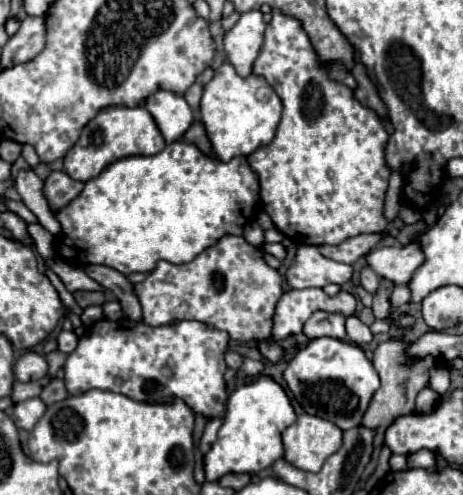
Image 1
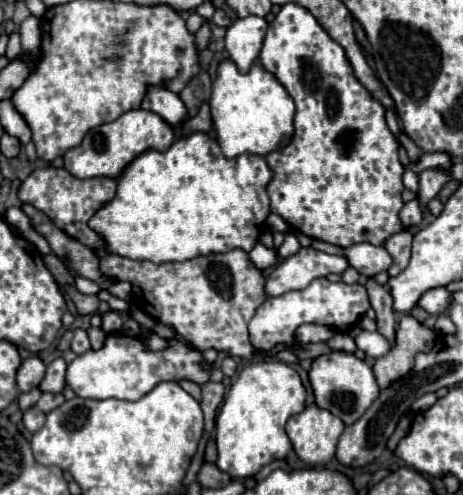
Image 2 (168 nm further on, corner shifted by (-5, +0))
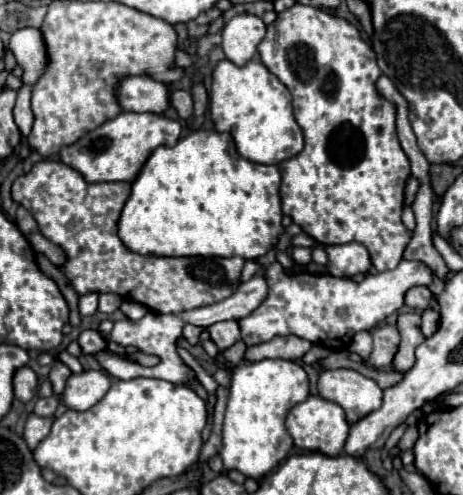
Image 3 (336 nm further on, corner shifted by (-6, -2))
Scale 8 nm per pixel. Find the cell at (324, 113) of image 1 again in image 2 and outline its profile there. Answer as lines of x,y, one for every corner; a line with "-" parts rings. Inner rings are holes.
284,4
282,10
276,14
274,22
268,26
268,32
266,32
266,38
264,38
264,44
262,44
262,50
260,50
260,64
272,72
280,84
288,90
288,94
292,96
294,104
296,104
296,114
294,114
294,134
292,134
292,140
288,142
288,146
280,148
280,150
274,150
266,156
266,162
272,170
272,180
268,184
268,198
270,198
270,210
278,216
282,216
296,232
300,234
306,234
314,240
324,240
324,242
330,242
330,244
336,244
336,246
342,246
342,248
348,248
352,244
360,244
360,242
368,242
368,244
374,244
374,246
382,246
384,240
400,230
404,230
400,218
398,218
398,212
400,208
404,206
400,194
404,190
404,184
402,184
402,164
398,160
398,140
396,136
390,132
386,120
384,120
384,106
370,96
370,92
356,80
354,72
352,72
352,66
342,50
342,46
338,42
334,42
326,32
324,28
316,22
316,18
302,6
298,4

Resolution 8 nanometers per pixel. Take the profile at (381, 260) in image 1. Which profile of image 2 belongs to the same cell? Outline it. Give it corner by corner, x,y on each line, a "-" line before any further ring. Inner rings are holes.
354,244
346,248
346,260
364,276
376,276
380,272
386,272
392,264
386,248
378,248
372,244

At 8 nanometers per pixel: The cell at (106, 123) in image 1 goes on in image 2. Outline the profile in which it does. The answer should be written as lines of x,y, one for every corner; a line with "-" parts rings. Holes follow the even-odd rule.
130,110
124,112
110,124
102,124
90,130
82,144
64,154
64,168
76,178
94,178
108,176
118,178
120,172
142,152
146,150
168,150
174,142
174,130
158,114
148,110

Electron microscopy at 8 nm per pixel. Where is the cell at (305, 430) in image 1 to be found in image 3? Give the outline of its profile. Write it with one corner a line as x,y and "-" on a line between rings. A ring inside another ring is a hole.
309,396
305,402
293,406
287,414
287,432
291,434
293,442
301,450
319,450
327,456
339,456
343,452
345,440
349,436
349,424
345,420
343,408
335,402
327,402
319,396

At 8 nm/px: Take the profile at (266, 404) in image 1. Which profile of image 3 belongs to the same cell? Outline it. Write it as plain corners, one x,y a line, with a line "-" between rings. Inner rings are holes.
273,358
239,364
233,370
229,386
229,400
223,420
223,444
219,450
225,470
235,468
249,478
261,478
285,460
293,448
293,438
285,430
287,412
307,396
309,378
297,362

